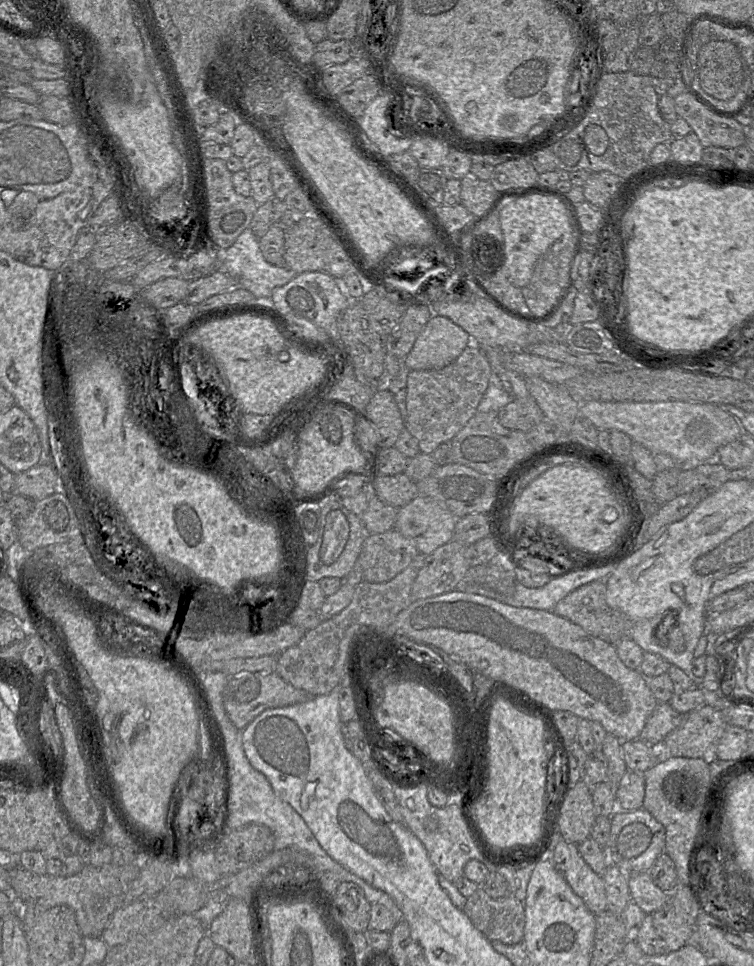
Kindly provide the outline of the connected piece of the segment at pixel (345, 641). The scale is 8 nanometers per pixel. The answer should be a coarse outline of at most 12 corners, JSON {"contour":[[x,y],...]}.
{"contour":[[425,555],[384,583],[362,581],[349,605],[277,658],[309,696],[344,681],[363,628],[384,630],[411,603]]}

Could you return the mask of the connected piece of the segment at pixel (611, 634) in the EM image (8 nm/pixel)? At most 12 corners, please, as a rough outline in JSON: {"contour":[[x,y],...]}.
{"contour":[[605,581],[585,584],[553,612],[616,645],[632,621],[606,603]]}

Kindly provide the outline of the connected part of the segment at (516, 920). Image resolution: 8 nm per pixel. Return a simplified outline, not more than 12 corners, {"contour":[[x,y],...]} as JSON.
{"contour":[[479,886],[462,911],[490,942],[523,941],[524,903]]}

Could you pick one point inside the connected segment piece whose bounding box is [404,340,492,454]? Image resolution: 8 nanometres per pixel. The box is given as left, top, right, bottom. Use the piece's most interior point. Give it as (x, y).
(439, 403)

